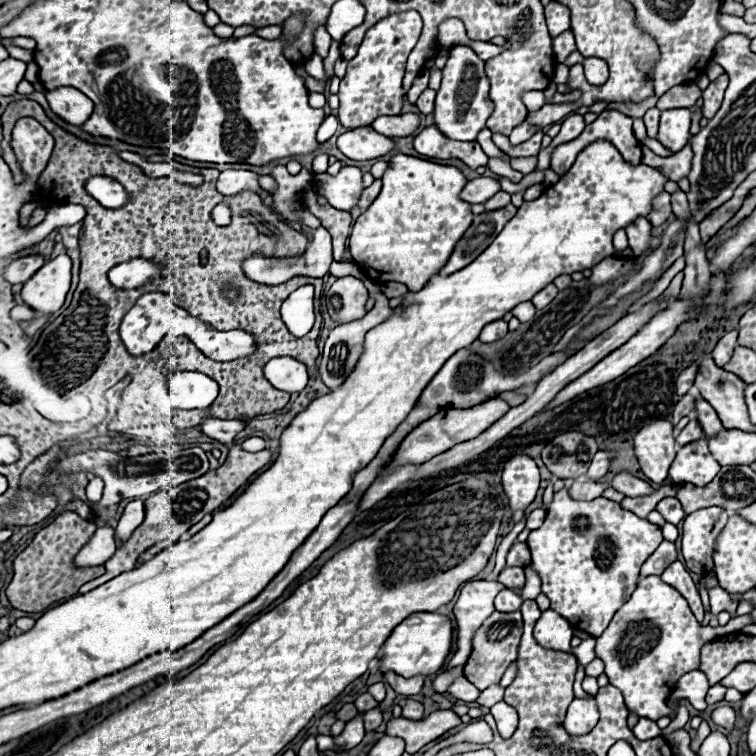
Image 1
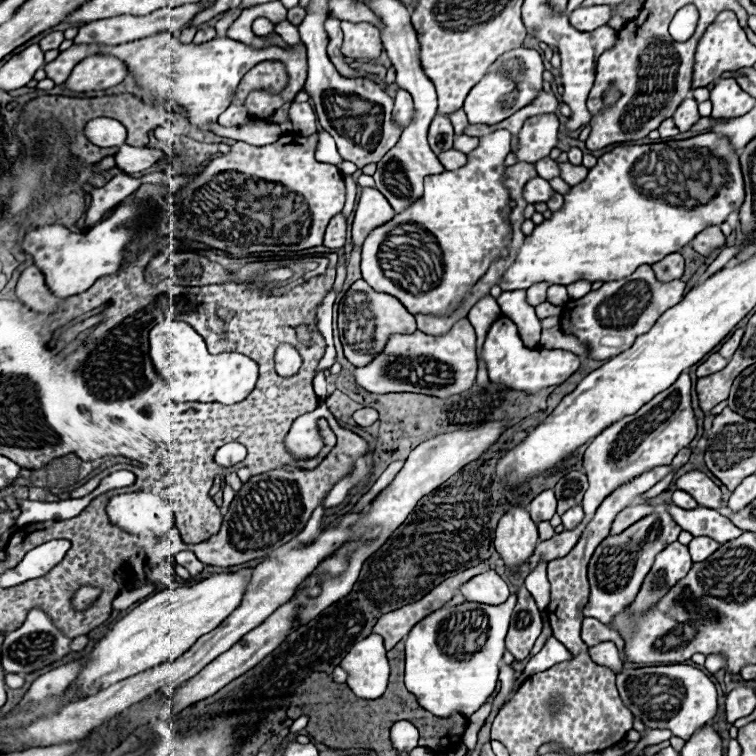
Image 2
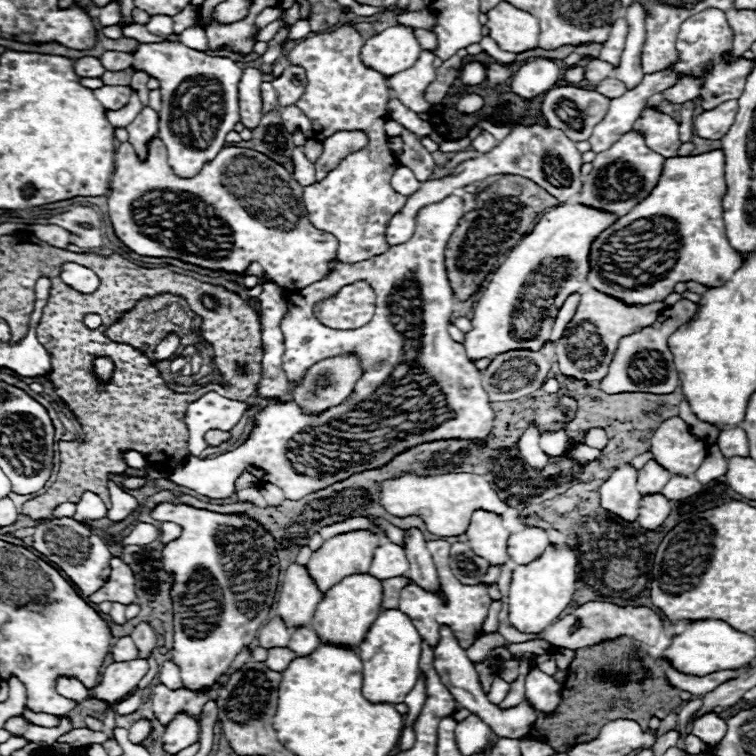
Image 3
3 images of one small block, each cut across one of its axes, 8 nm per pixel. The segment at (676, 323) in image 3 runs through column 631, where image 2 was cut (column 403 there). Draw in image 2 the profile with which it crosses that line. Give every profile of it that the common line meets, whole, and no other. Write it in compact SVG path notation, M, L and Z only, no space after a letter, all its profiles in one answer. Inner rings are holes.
M458 320L444 336L428 336L420 330L414 334L390 336L386 348L364 368L356 368L356 382L368 392L414 392L436 398L454 396L470 390L476 382L478 358L476 358L476 334L470 322Z

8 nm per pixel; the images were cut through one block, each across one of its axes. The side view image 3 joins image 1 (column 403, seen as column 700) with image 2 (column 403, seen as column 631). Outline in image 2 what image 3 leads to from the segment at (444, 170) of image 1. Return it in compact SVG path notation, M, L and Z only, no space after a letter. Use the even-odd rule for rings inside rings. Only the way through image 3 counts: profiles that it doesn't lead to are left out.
M496 130L490 134L480 136L478 148L468 154L466 166L458 170L446 170L442 174L426 176L424 180L424 200L420 198L404 212L396 214L394 220L386 222L384 226L370 232L362 246L362 278L376 290L386 292L402 300L402 304L408 308L410 314L432 314L432 316L448 316L452 314L460 302L472 292L476 282L488 272L490 264L504 258L510 240L512 240L512 228L510 228L510 192L504 184L506 180L506 166L504 158L510 154L510 132L508 130ZM400 224L418 224L426 228L434 238L438 246L438 258L430 250L422 250L422 260L416 260L416 264L402 264L392 266L392 250L384 252L384 242L388 238L388 232L398 228Z

